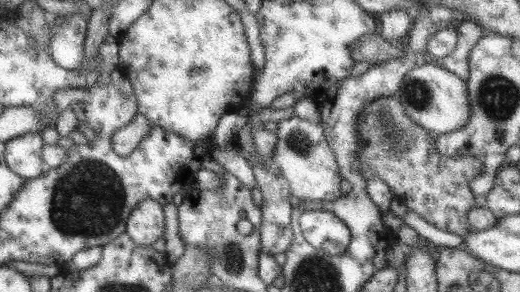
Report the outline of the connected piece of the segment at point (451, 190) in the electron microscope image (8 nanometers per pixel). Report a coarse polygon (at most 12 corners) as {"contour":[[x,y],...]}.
{"contour":[[396,94],[360,109],[362,181],[470,235],[474,157],[437,153]]}

